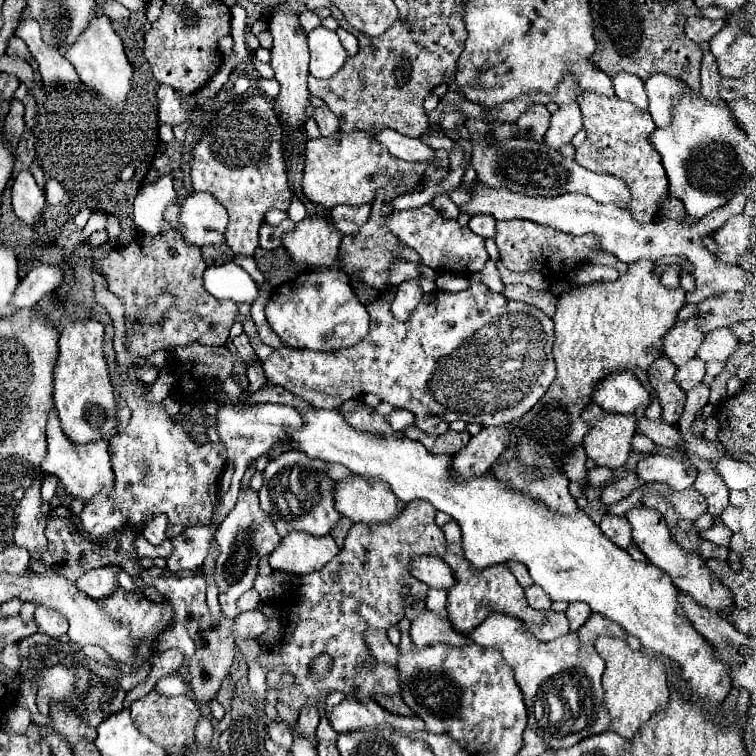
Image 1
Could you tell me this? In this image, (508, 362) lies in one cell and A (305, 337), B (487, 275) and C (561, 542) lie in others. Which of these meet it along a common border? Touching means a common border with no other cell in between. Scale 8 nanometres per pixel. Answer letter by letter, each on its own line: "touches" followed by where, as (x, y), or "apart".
A: touches (338, 349)
B: touches (487, 285)
C: touches (323, 408)

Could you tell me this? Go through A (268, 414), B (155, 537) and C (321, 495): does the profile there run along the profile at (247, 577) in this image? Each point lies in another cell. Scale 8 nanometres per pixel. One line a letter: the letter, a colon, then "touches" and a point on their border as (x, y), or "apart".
A: touches (229, 510)
B: apart
C: touches (269, 515)

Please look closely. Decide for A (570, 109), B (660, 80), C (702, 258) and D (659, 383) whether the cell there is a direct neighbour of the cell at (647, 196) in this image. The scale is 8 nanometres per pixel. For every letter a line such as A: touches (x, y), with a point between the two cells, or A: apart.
A: touches (581, 115)
B: touches (651, 118)
C: touches (640, 221)
D: apart

